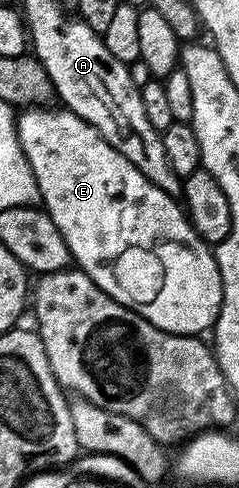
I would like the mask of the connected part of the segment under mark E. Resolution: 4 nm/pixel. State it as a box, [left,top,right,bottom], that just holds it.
[16,108,222,335]

